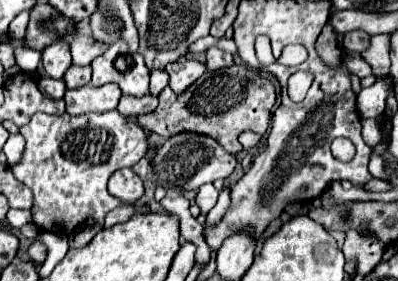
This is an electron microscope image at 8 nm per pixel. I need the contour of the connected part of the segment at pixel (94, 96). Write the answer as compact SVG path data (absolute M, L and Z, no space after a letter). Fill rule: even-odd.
M108 83L102 87L84 85L78 89L68 89L64 95L66 113L70 115L104 113L110 109L116 109L120 97L122 97L122 91L116 83Z

